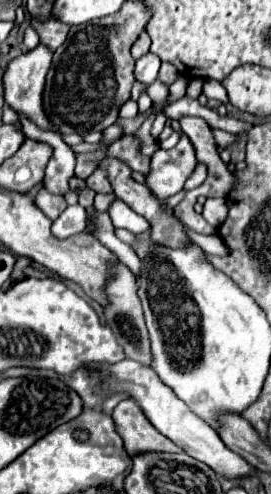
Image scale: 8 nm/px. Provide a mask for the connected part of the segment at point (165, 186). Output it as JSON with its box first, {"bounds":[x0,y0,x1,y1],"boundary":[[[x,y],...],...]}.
{"bounds":[147,120,197,200],"boundary":[[[173,120],[171,126],[181,134],[179,142],[171,150],[157,150],[151,158],[151,176],[147,178],[147,186],[151,192],[165,200],[183,190],[185,180],[193,174],[197,166],[195,150],[191,140],[183,134],[178,120]]]}

